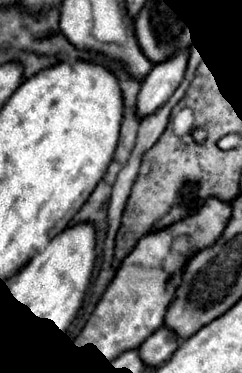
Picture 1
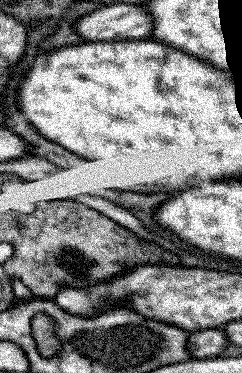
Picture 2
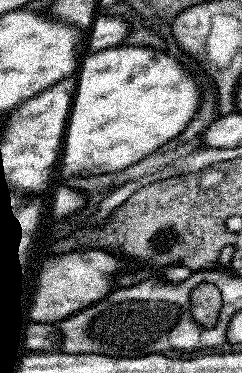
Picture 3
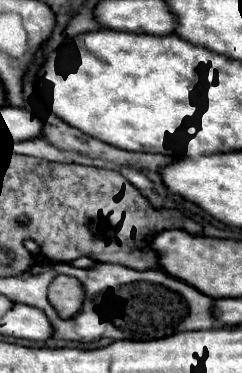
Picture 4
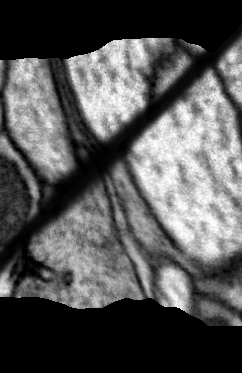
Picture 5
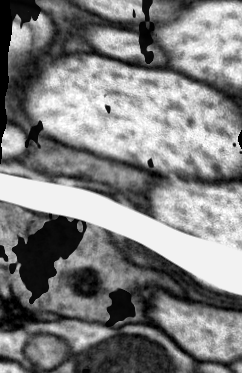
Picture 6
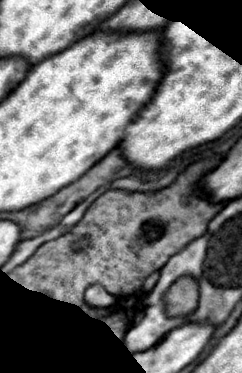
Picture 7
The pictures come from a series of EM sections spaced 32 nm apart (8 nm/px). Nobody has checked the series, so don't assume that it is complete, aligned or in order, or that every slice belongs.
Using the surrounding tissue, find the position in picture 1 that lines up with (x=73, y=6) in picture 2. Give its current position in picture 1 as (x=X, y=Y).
(x=8, y=45)

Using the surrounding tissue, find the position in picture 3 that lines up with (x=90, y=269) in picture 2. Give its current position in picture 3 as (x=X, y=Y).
(x=154, y=246)

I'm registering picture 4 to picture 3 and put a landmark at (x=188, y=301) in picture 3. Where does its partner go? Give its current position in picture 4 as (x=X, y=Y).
(x=80, y=292)

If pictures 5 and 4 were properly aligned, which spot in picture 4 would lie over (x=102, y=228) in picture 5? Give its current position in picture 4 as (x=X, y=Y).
(x=61, y=175)

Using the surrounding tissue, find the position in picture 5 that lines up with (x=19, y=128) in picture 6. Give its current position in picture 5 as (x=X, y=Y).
(x=189, y=276)

